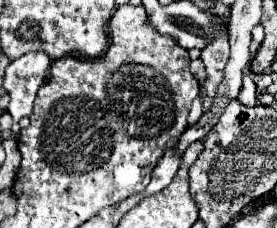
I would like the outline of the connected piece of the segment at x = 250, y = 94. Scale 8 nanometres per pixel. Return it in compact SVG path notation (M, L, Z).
M244 75L244 85L242 85L242 91L240 91L238 99L248 107L256 105L256 83L248 75Z

